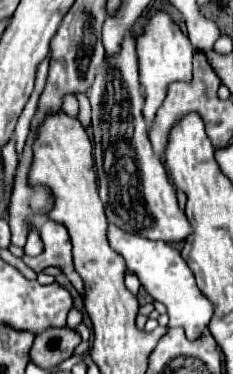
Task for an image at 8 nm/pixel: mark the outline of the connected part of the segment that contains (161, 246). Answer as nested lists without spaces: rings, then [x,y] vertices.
[[[108,224],[108,242],[126,260],[126,268],[138,276],[144,290],[154,300],[162,302],[168,308],[168,316],[170,316],[168,326],[184,328],[190,340],[198,338],[202,334],[202,328],[210,324],[212,304],[198,292],[194,274],[190,272],[188,264],[182,260],[180,250],[176,250],[176,246],[166,244],[166,242],[152,242],[142,236],[122,232],[114,224]]]

